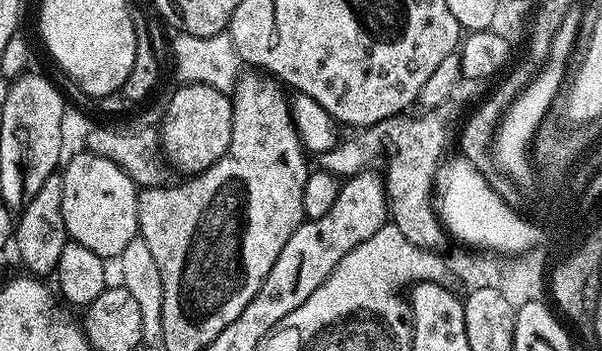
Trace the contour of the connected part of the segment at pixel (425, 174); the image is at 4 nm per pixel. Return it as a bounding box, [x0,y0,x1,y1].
[319,104,452,250]

